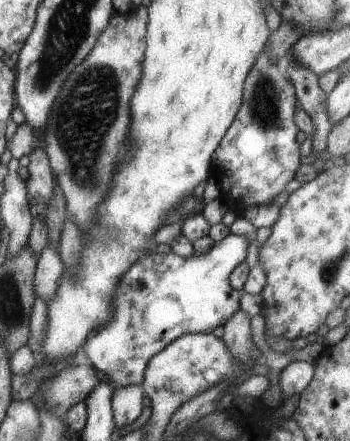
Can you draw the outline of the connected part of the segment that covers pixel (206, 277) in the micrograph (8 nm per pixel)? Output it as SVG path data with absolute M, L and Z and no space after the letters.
M228 234L203 254L187 257L174 255L172 252L159 254L150 251L145 258L133 263L121 277L120 285L114 292L112 305L115 314L109 324L90 332L81 350L88 364L109 378L113 389L119 386L142 384L143 373L147 363L161 351L165 345L175 341L181 335L189 333L211 333L217 325L225 321L239 308L241 293L234 291L228 283L229 275L246 257L248 245L245 236Z

